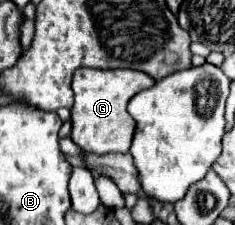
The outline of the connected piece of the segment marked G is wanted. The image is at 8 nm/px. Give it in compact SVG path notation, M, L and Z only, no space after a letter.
M75 70L71 84L75 92L75 104L71 108L71 140L79 148L95 154L129 152L135 124L131 124L131 116L127 116L127 104L135 94L151 88L153 84L155 80L139 70Z

